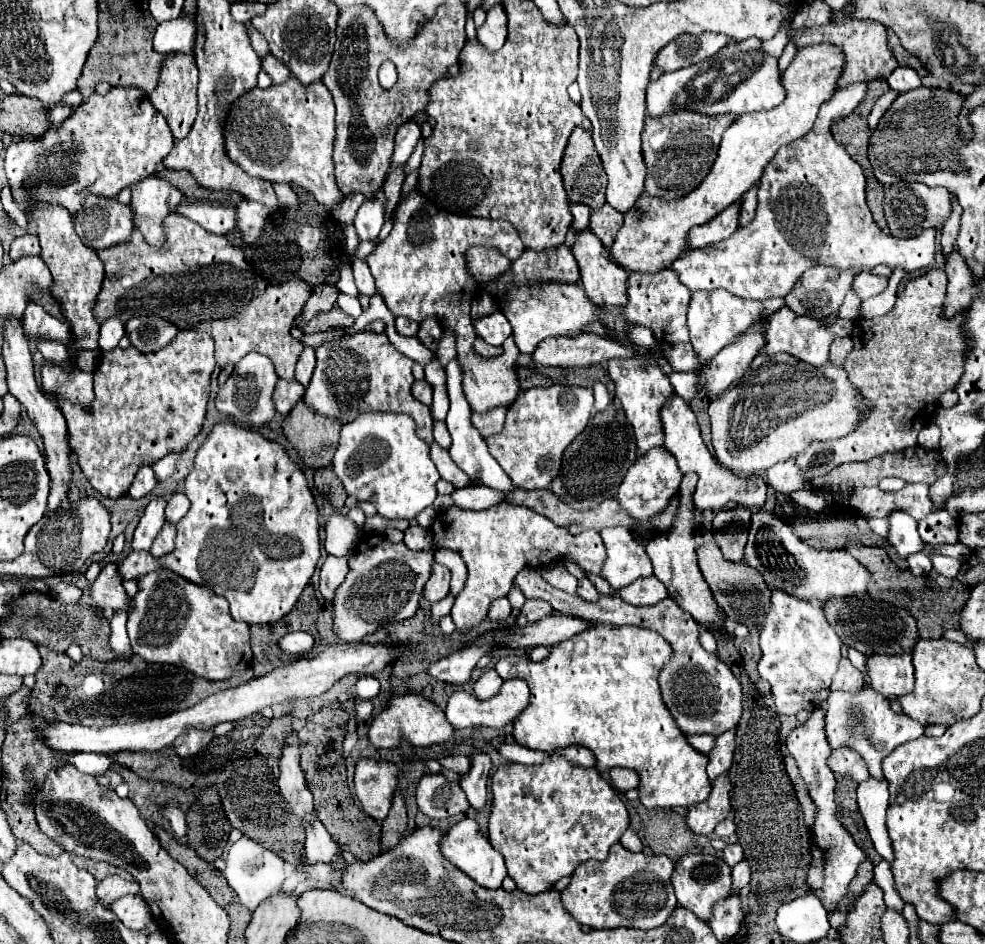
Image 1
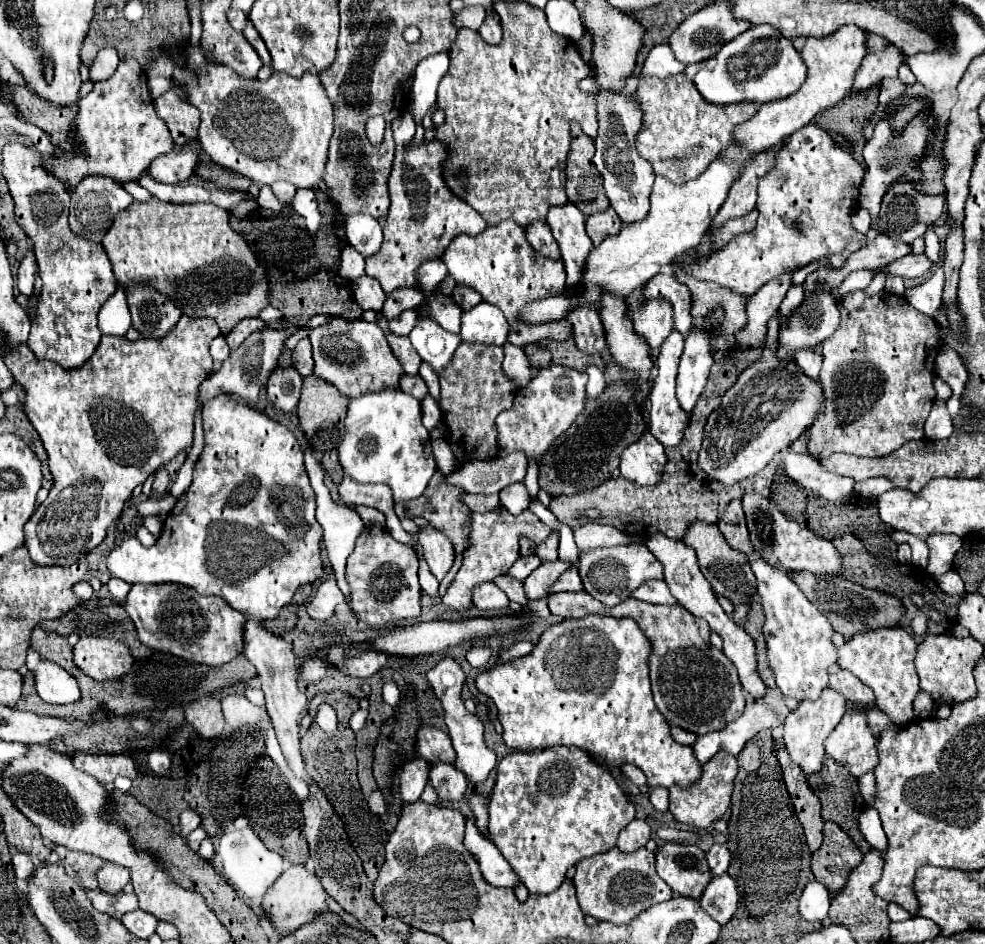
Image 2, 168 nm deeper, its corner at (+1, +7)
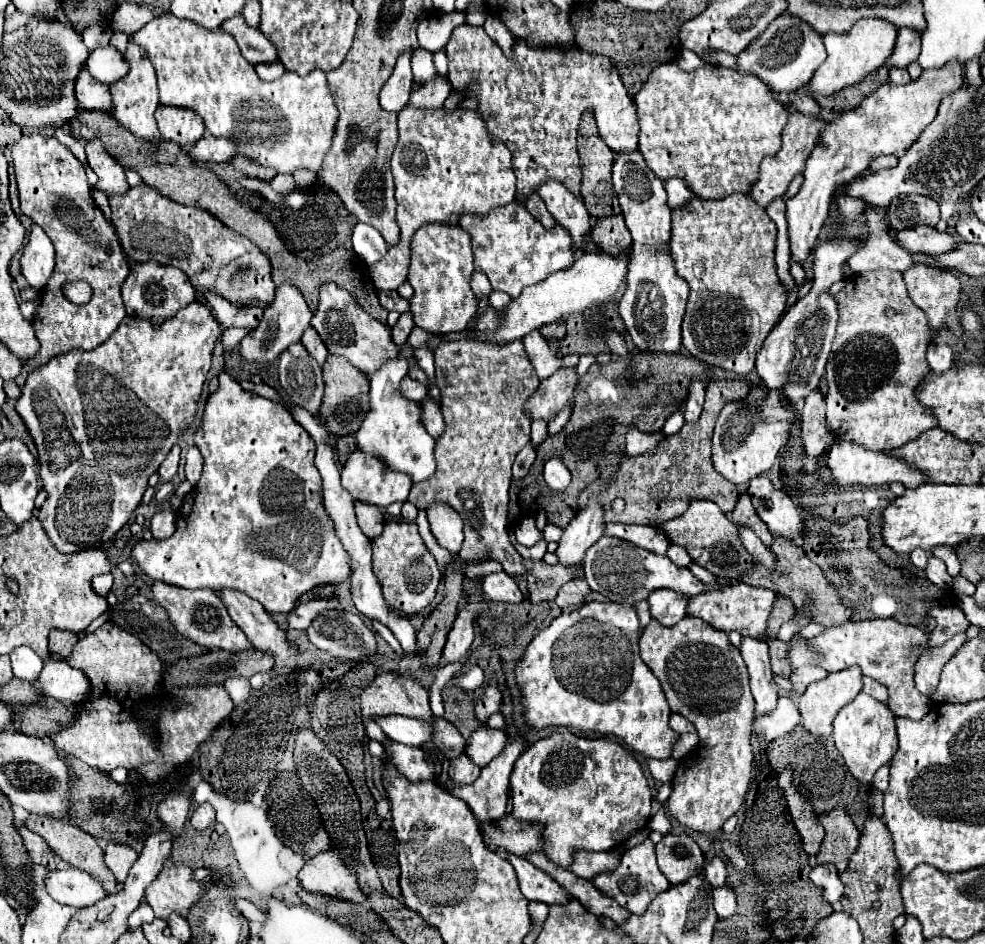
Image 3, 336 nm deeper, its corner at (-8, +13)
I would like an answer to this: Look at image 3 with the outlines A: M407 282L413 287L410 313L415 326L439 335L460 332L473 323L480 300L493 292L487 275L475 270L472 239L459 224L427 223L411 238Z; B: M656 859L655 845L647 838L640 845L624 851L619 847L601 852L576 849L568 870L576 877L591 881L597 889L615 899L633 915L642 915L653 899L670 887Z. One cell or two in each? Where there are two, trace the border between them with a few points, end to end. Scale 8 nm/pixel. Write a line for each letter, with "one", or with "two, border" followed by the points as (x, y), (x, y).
A: two, border (474, 269), (469, 284), (473, 294), (479, 300)
B: two, border (623, 851), (619, 864), (614, 870), (601, 872), (591, 881)

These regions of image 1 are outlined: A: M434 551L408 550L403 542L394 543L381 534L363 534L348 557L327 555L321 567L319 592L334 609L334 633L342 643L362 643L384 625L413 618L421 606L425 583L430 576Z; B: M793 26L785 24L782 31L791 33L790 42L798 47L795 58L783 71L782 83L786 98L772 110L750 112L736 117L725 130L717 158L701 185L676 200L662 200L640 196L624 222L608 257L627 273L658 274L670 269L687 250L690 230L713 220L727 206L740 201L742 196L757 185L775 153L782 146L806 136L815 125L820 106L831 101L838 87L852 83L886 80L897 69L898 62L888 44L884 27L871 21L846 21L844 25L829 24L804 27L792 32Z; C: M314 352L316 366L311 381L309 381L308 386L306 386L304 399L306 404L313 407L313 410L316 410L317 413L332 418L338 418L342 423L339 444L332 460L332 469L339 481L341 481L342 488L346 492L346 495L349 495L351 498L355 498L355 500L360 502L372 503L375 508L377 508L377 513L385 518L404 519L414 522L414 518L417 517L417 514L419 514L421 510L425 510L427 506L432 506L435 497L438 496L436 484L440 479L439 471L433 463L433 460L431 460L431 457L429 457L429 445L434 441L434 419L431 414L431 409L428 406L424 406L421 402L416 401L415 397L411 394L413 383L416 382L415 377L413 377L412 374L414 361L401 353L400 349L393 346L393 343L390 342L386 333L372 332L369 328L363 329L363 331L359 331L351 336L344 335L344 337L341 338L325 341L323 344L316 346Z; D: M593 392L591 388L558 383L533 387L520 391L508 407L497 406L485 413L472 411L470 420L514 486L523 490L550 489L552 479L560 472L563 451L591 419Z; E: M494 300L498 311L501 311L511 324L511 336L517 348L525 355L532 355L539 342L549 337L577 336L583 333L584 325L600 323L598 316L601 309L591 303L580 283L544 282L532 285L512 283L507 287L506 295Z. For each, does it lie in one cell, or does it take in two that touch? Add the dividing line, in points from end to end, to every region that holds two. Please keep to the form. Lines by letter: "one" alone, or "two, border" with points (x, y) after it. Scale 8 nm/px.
A: two, border (348, 557), (347, 572), (335, 590), (332, 602)
B: two, border (798, 49), (823, 41), (837, 45), (845, 55), (845, 65), (838, 78), (838, 86)
C: two, border (342, 424), (361, 411), (371, 409), (403, 412), (414, 422), (415, 432), (429, 444)
D: two, border (508, 407), (500, 430), (492, 433), (486, 439)
E: one

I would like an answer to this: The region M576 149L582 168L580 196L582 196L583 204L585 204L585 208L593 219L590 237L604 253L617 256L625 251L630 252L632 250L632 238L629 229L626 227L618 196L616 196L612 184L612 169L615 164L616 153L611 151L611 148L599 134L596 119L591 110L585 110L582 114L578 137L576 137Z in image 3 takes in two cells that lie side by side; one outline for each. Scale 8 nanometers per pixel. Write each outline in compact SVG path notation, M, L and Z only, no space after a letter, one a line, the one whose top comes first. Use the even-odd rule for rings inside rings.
M585 110L582 114L578 137L576 137L576 149L582 168L580 196L582 196L583 204L585 204L585 208L593 221L603 217L610 217L610 215L622 214L618 196L616 196L612 184L612 169L615 164L616 153L611 151L611 148L608 147L601 134L599 134L596 119L591 110Z
M622 214L593 221L590 237L602 252L610 253L612 256L632 250L632 238Z

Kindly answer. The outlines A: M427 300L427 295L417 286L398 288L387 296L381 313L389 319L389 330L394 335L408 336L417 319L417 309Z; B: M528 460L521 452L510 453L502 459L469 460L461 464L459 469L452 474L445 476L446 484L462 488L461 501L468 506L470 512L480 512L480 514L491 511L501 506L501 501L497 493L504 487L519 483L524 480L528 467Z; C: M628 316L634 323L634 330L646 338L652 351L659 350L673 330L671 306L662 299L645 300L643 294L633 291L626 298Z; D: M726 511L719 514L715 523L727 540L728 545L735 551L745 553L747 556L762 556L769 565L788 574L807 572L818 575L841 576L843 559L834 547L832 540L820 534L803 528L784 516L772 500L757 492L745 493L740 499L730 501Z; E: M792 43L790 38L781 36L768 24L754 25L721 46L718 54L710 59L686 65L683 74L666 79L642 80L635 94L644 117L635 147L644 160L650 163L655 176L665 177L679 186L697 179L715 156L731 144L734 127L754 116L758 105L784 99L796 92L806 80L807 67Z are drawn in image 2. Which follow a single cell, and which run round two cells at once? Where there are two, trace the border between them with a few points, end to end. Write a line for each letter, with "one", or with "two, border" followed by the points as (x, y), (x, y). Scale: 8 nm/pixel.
A: two, border (416, 310), (406, 308), (389, 320)
B: two, border (463, 492), (480, 493), (496, 494)
C: one
D: two, border (741, 500), (748, 537), (754, 555)
E: two, border (682, 74), (709, 102), (730, 104), (748, 101), (757, 105)

